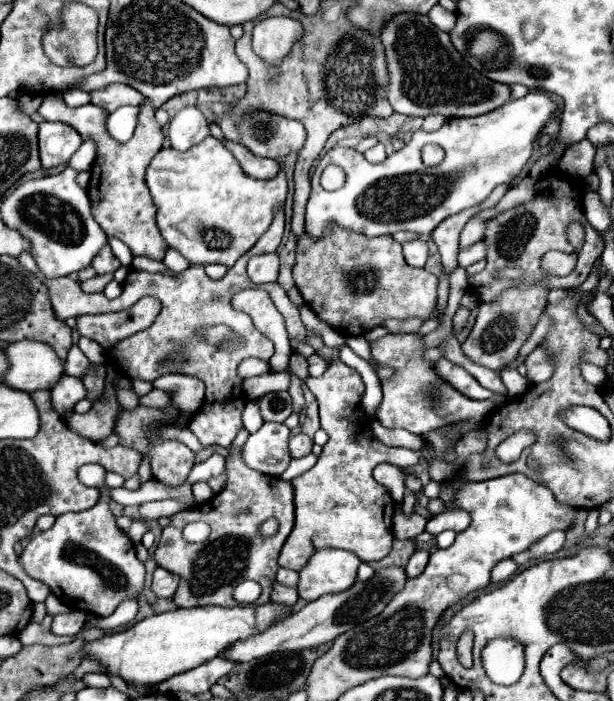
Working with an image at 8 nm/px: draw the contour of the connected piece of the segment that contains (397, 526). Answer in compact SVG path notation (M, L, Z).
M396 509L392 517L392 533L394 539L414 539L420 531L424 531L428 523L428 517L416 515L416 513L402 513L402 509Z

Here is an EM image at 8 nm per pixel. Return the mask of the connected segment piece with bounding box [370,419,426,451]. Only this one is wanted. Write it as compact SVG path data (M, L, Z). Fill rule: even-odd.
M370 419L370 427L374 435L388 447L405 447L418 451L426 445L426 441L418 435L412 435L404 429L386 429L376 419Z

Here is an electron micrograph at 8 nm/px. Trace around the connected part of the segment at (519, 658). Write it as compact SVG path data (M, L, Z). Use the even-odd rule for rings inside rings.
M492 639L482 651L482 661L488 677L500 685L516 683L524 671L524 653L516 639Z

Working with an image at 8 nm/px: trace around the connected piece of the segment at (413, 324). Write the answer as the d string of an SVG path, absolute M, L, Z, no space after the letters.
M408 319L408 321L388 321L386 327L392 329L392 331L398 331L398 333L414 333L418 331L418 327L422 325L420 319Z

